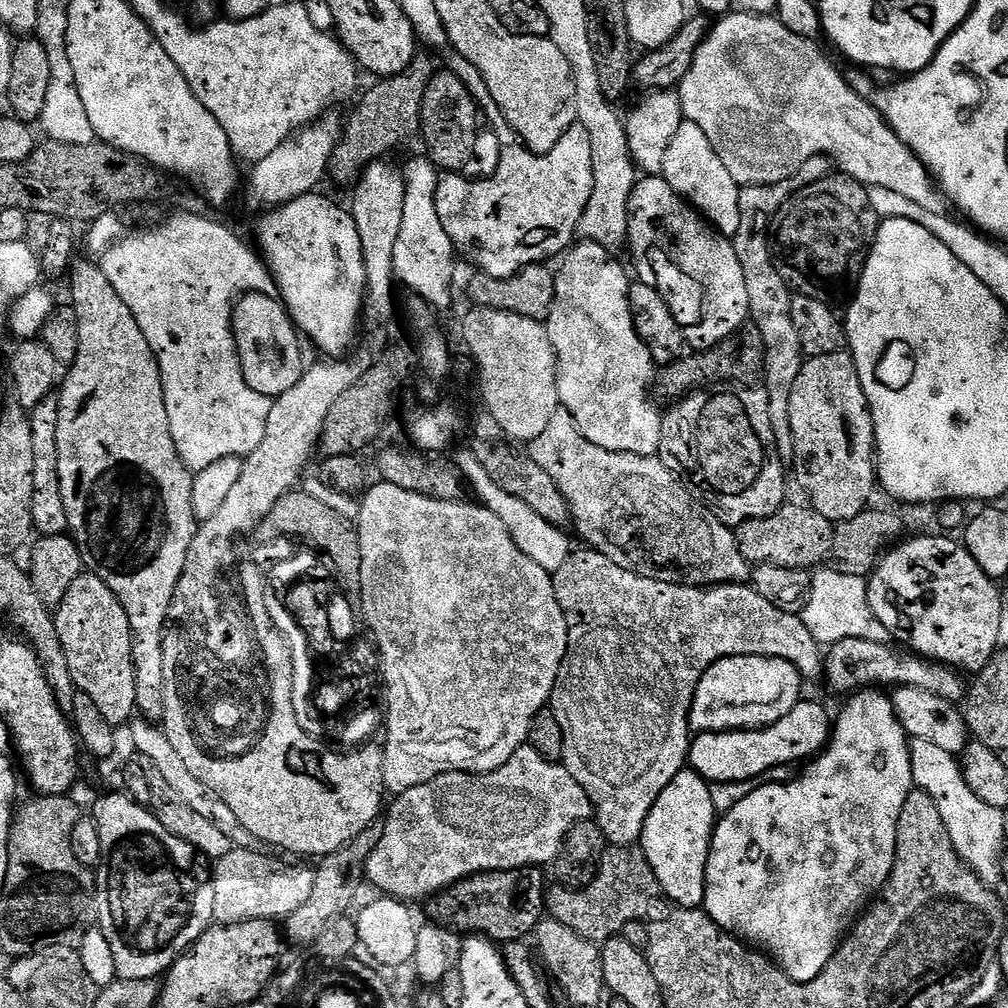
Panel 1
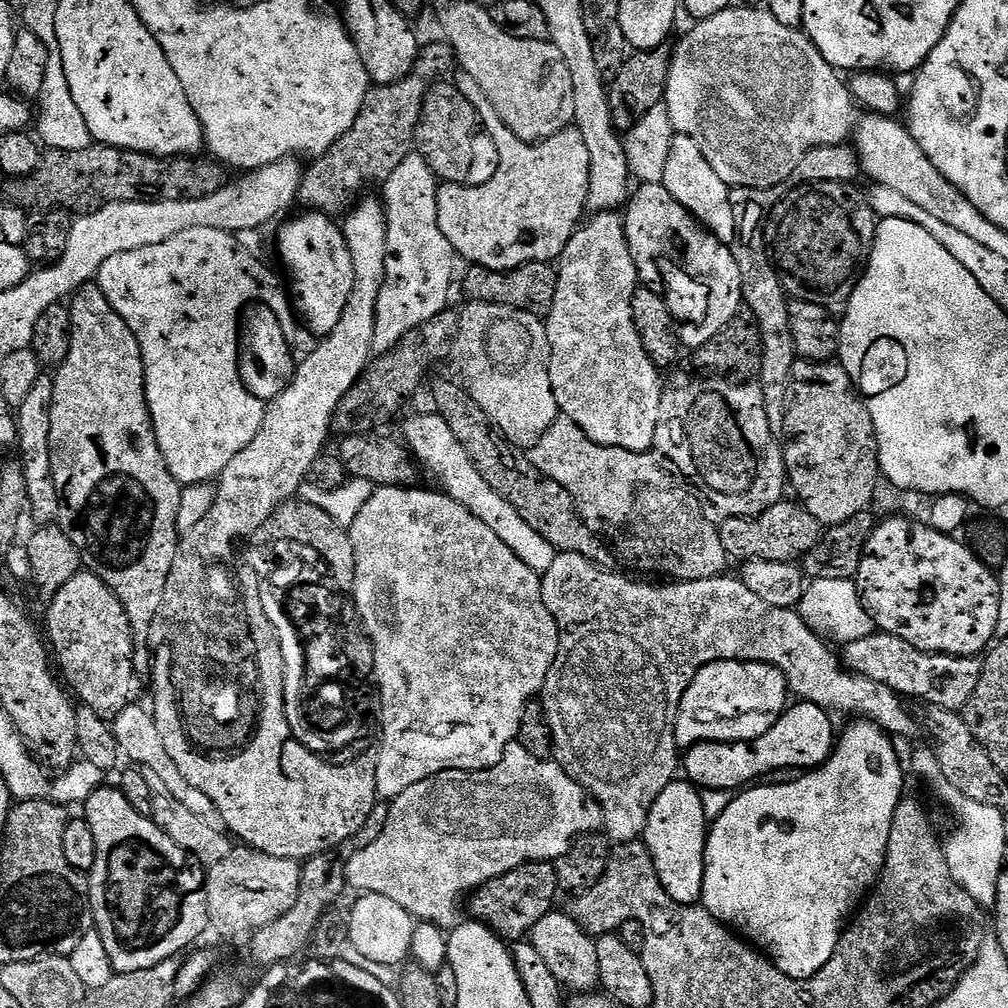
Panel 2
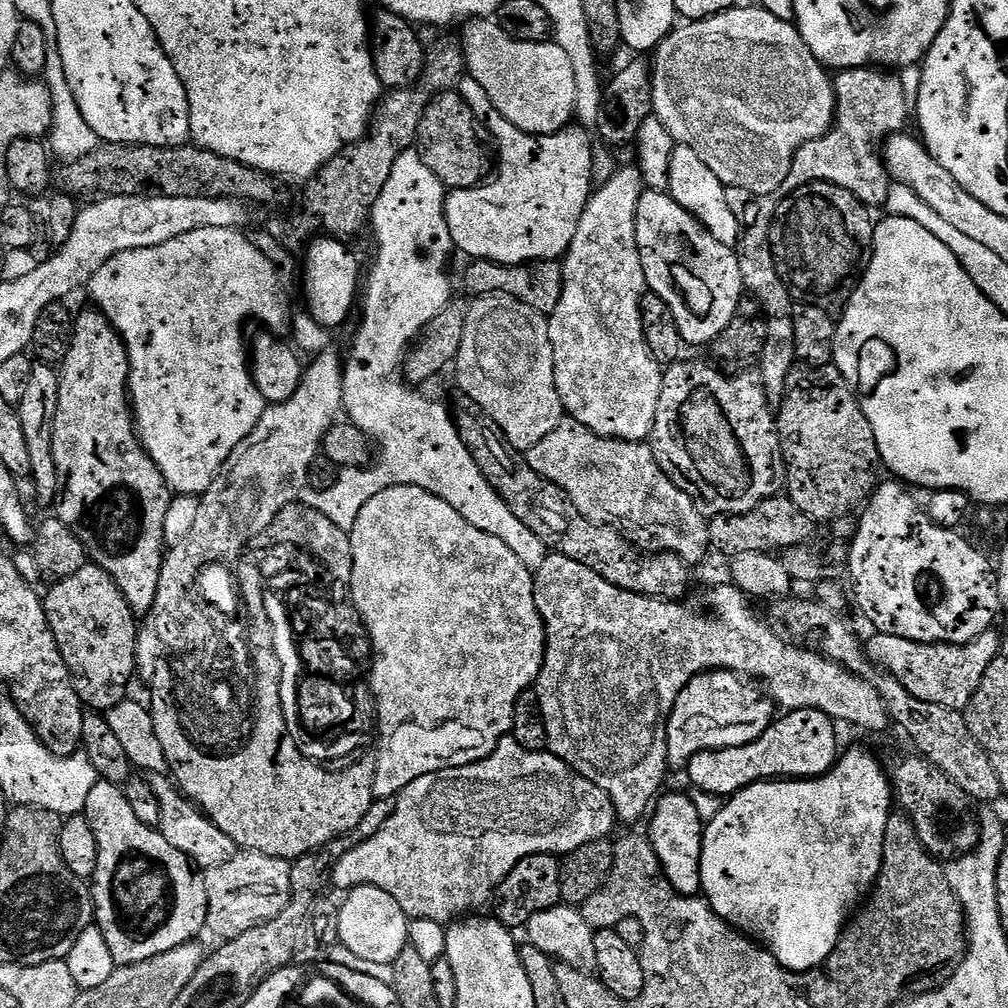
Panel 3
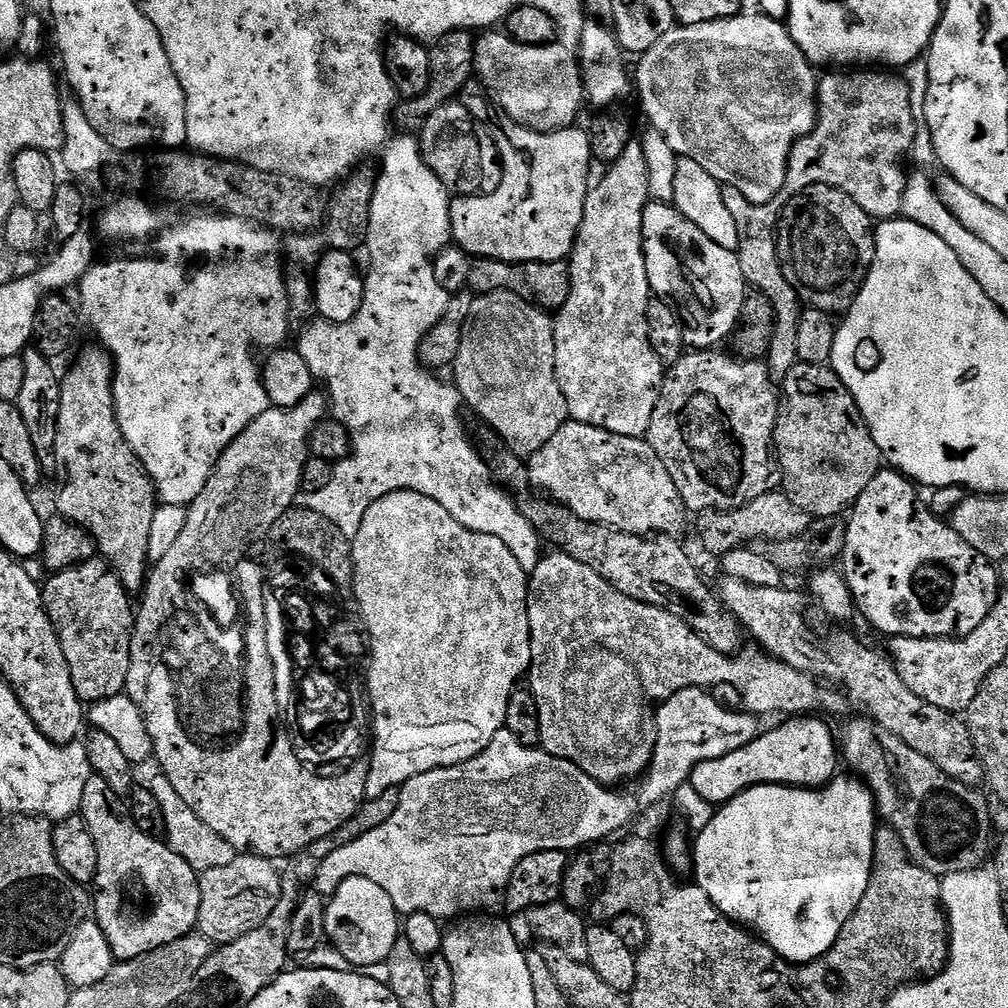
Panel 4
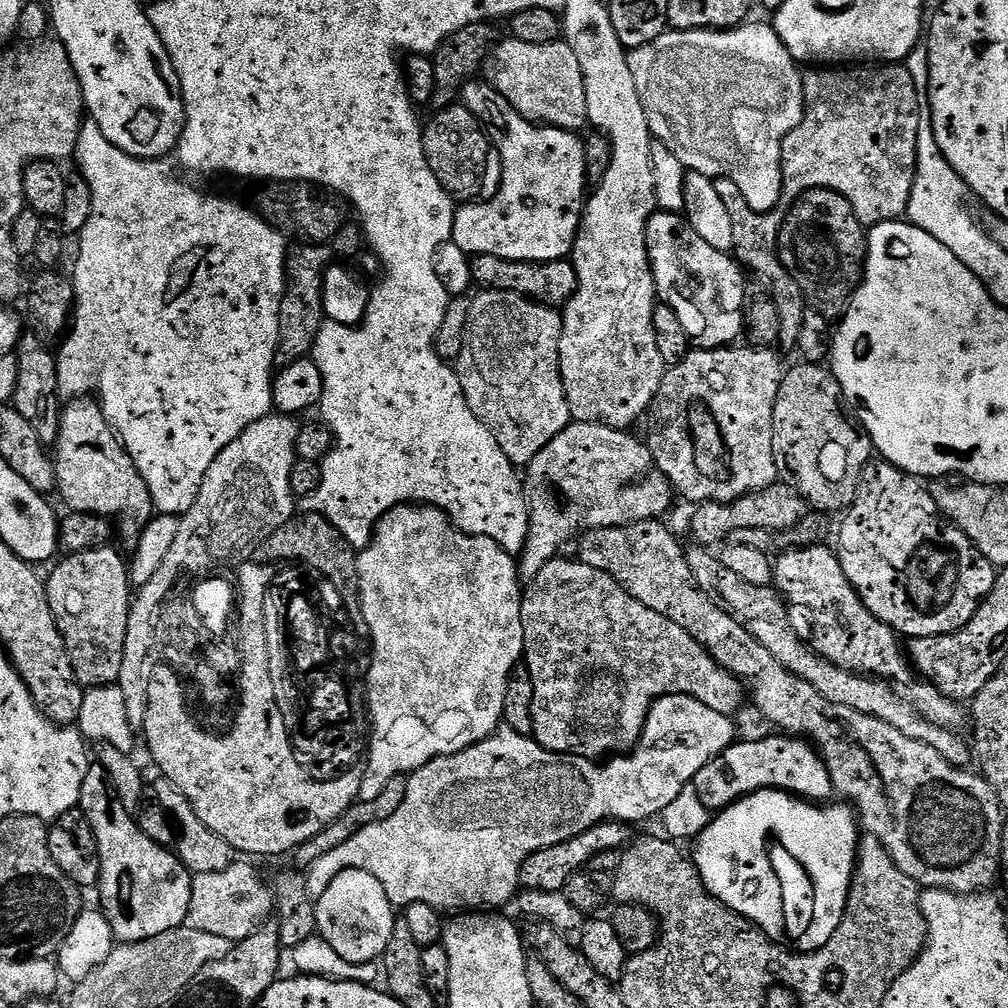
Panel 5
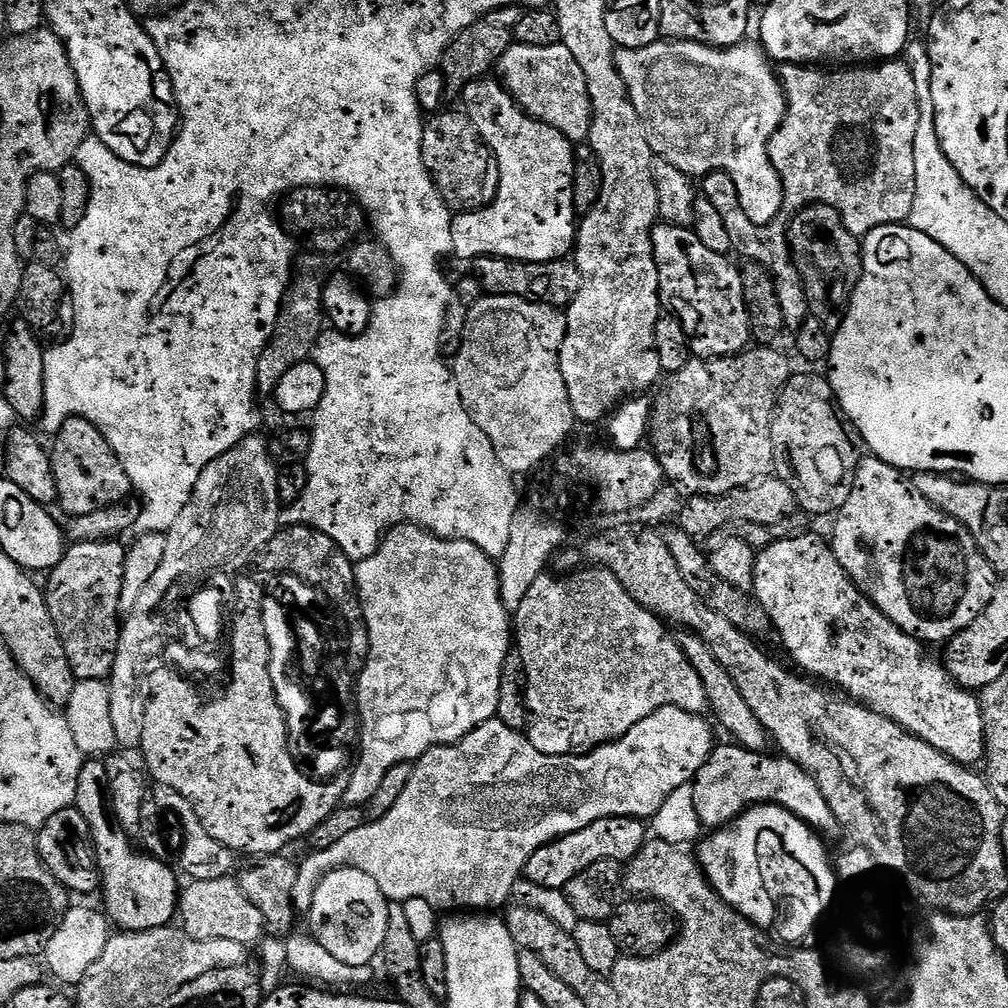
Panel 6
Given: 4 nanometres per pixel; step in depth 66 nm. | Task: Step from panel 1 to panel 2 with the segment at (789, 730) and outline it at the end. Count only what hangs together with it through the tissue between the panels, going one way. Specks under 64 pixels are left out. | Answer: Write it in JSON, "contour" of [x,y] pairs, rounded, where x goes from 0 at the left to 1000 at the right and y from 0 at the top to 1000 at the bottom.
{"contour":[[[790,696],[783,701],[782,705],[772,712],[772,716],[760,728],[756,728],[747,734],[731,734],[728,738],[716,736],[696,735],[688,742],[682,743],[677,750],[677,766],[686,777],[697,784],[727,785],[737,783],[739,780],[749,779],[757,775],[758,770],[766,765],[776,764],[777,761],[798,761],[801,764],[813,761],[825,751],[826,741],[831,733],[830,727],[825,727],[825,714],[820,702],[813,702],[808,696]]]}

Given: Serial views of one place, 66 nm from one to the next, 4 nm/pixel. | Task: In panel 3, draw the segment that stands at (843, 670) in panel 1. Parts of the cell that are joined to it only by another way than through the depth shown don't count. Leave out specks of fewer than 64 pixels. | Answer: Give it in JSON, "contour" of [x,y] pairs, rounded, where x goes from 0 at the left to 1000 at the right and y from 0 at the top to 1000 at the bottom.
{"contour":[[[981,625],[957,639],[916,639],[903,633],[891,633],[887,629],[869,627],[857,639],[862,657],[874,667],[881,667],[907,691],[915,696],[938,700],[955,705],[969,688],[982,657],[990,653],[994,632],[988,625]]]}

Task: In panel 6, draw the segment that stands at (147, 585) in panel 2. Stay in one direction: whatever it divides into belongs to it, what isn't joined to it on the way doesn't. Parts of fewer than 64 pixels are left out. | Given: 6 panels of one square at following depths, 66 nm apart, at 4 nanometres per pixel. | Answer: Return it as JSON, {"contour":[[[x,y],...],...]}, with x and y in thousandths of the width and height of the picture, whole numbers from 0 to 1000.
{"contour":[[[75,413],[63,421],[53,437],[56,438],[50,440],[50,447],[60,491],[58,500],[67,507],[68,513],[89,510],[89,506],[128,495],[127,487],[130,489],[133,484],[131,475],[107,436],[90,418]]]}

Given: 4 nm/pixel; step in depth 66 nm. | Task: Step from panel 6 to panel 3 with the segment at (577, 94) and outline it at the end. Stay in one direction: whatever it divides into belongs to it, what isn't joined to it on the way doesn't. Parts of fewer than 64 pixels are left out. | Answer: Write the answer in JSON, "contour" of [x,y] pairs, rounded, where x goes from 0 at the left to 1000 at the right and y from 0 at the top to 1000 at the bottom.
{"contour":[[[469,18],[459,25],[460,62],[463,74],[469,75],[486,93],[486,101],[514,129],[524,131],[528,135],[545,135],[564,126],[571,114],[571,90],[569,89],[569,65],[565,65],[565,58],[562,58],[562,50],[551,42],[535,44],[534,42],[518,42],[511,40],[502,30],[498,30],[495,22],[488,18]]]}

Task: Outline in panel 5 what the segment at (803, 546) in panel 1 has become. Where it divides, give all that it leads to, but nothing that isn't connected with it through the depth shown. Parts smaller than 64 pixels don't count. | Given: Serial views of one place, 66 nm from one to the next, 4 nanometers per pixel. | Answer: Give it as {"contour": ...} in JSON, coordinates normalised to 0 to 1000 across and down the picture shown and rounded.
{"contour":[[[771,478],[760,482],[751,488],[740,490],[736,494],[727,496],[725,500],[695,500],[689,505],[691,508],[687,512],[687,532],[691,541],[714,542],[728,530],[728,526],[764,526],[775,528],[784,526],[796,517],[804,505],[802,499],[782,480]]]}

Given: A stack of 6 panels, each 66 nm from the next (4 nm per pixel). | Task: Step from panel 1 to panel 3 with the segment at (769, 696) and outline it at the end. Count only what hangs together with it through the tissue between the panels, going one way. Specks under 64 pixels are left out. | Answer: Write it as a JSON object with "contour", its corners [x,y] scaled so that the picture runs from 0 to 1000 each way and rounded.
{"contour":[[[721,665],[698,667],[688,673],[677,685],[677,688],[673,688],[673,696],[669,696],[669,704],[663,713],[664,763],[682,763],[685,752],[688,752],[688,748],[692,748],[696,744],[740,740],[755,730],[766,719],[768,698],[755,684],[754,688],[749,681],[751,682],[745,674],[735,671],[733,667],[723,667]]]}

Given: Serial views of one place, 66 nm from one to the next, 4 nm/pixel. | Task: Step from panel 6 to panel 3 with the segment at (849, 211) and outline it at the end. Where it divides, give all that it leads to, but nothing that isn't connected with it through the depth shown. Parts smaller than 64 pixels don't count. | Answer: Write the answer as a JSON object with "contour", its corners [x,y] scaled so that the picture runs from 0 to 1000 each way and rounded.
{"contour":[[[866,65],[839,67],[828,76],[827,125],[815,137],[808,137],[808,141],[793,147],[784,173],[780,173],[785,190],[801,183],[818,181],[843,188],[856,202],[877,203],[886,180],[877,163],[874,144],[881,136],[896,132],[901,119],[903,123],[903,91],[889,75],[892,74]]]}

